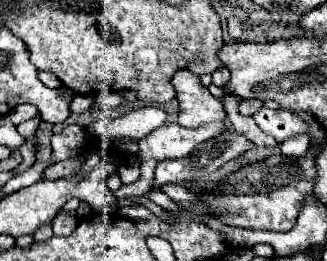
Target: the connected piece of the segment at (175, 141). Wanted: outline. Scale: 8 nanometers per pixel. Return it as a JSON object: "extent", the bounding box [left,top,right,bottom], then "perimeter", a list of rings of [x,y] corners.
{"extent":[138,123,222,161],"perimeter":[[[178,123],[164,125],[154,129],[150,135],[146,135],[140,141],[138,159],[164,161],[164,159],[186,157],[196,145],[220,133],[222,133],[222,125],[200,125],[196,129],[186,129]]]}

